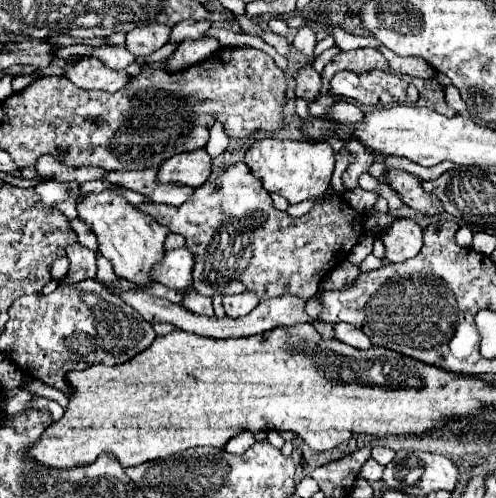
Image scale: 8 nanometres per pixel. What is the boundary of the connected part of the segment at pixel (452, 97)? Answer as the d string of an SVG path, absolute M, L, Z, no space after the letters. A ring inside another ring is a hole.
M448 85L448 87L446 87L446 101L448 101L448 105L450 105L452 109L456 109L458 113L468 111L468 105L464 103L464 99L460 97L460 91L458 91L454 85Z

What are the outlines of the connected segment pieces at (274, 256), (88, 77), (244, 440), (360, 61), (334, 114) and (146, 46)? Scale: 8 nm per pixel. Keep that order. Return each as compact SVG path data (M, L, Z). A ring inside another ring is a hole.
M234 163L226 167L214 181L206 181L198 187L194 197L190 197L180 207L150 203L140 205L140 209L152 217L158 217L158 223L166 225L172 233L184 235L186 247L196 259L192 287L206 297L254 291L260 301L286 293L308 299L318 291L320 281L348 257L350 249L356 245L362 233L362 219L354 215L354 209L342 197L324 199L316 203L310 213L298 219L290 217L286 211L278 211L270 199L270 193L264 189L262 181L254 177L246 163Z
M80 57L78 61L70 61L64 65L64 77L78 85L80 89L100 89L114 93L122 89L128 81L126 71L114 71L108 69L100 59L96 57Z
M242 431L242 433L238 433L236 437L232 437L230 439L230 443L224 447L228 453L236 453L236 455L242 455L248 447L252 447L256 443L256 439L254 439L254 435L250 433L250 431Z
M354 49L354 51L342 51L336 55L322 71L322 89L328 91L328 85L332 77L340 71L354 71L354 73L366 73L372 69L384 69L388 71L388 63L378 49Z
M336 101L328 107L326 117L332 121L342 121L344 125L358 125L364 121L364 113L350 101Z
M150 25L150 27L132 29L130 33L126 33L124 47L136 57L146 57L154 53L156 49L160 49L164 43L168 43L168 35L170 35L170 27L166 25Z

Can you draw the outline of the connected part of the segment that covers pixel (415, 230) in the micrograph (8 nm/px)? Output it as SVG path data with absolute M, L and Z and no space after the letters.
M396 219L388 231L388 259L392 263L414 257L422 247L422 227L412 219Z

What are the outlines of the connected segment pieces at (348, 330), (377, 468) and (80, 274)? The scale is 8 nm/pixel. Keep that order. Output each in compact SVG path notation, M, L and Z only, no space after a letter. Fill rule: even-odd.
M338 323L336 325L336 339L346 343L346 345L352 345L356 349L370 349L372 347L370 337L366 337L366 333L362 333L360 329L356 329L350 323Z
M368 459L366 463L364 463L364 467L362 467L362 477L366 479L366 481L380 481L382 479L382 473L384 473L384 467L380 465L380 463L376 463L374 459Z
M74 243L66 247L66 257L70 261L70 269L66 277L58 281L58 285L74 285L88 277L96 277L96 253Z

